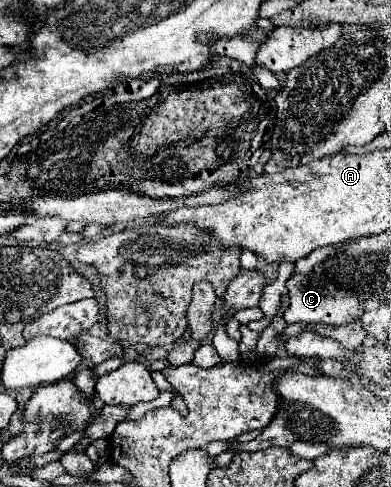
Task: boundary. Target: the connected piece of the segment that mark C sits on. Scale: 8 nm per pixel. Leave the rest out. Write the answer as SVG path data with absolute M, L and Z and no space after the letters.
M321 271L309 275L293 275L287 281L287 289L291 295L291 307L285 311L287 323L327 323L327 325L343 325L361 317L361 301L353 293L341 293L333 281Z

